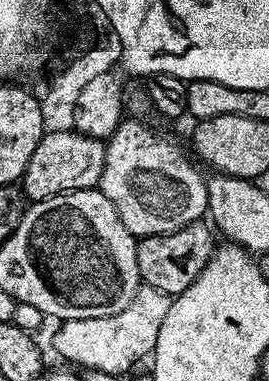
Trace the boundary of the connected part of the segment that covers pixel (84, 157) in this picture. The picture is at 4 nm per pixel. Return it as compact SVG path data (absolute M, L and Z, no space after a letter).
M74 130L63 133L44 134L37 142L37 150L29 157L23 171L21 191L28 201L53 198L57 194L76 192L98 185L105 166L106 143L91 140Z

